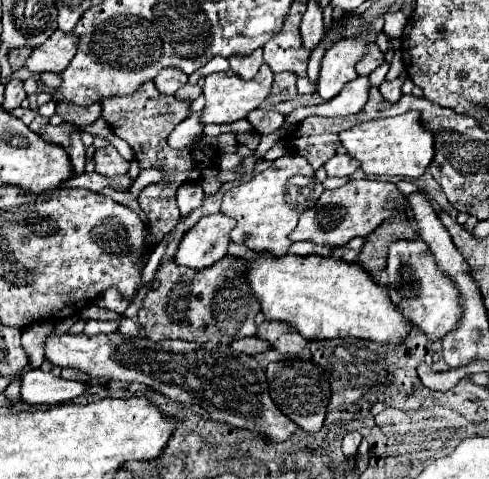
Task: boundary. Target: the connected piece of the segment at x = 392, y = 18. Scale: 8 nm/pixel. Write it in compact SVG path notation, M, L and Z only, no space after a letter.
M397 11L397 13L387 13L387 15L385 15L383 31L387 33L387 37L397 39L397 37L401 37L401 33L403 33L403 29L405 29L405 23L407 23L407 17L405 17L401 11Z

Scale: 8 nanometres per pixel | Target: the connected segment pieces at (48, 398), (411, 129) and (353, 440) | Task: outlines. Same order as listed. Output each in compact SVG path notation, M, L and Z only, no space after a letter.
M29 369L21 377L21 399L31 405L59 405L87 391L83 381L67 381L41 369Z
M417 111L359 123L349 131L341 131L339 139L347 153L361 163L365 175L417 179L419 175L423 175L423 171L429 167L433 159L433 135L427 129L423 129Z
M353 431L353 433L347 433L345 437L343 437L343 453L345 453L345 457L353 457L355 453L357 453L357 447L359 447L359 443L361 443L361 433L359 431Z

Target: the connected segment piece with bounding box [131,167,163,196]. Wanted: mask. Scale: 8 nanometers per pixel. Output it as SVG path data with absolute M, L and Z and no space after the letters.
M149 167L149 169L141 169L139 177L135 179L133 187L131 187L131 193L134 196L138 196L147 185L153 185L153 183L161 183L163 179L163 171L159 167Z

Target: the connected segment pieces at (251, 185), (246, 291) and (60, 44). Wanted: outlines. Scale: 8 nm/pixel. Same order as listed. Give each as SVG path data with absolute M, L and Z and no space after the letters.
M285 155L271 163L269 169L257 173L251 181L229 189L223 195L221 213L237 221L231 231L233 243L243 243L253 251L271 251L273 255L285 255L291 247L289 233L297 227L297 221L305 209L311 209L323 193L323 185L315 179L315 173L305 157Z
M225 255L211 267L205 267L201 271L181 267L175 261L163 261L163 265L157 271L157 279L147 293L143 307L139 309L139 323L145 329L147 337L151 341L161 341L161 339L183 339L183 341L195 341L195 343L223 343L231 345L237 339L251 337L257 333L255 325L255 315L259 313L259 303L253 297L249 285L243 279L245 271L245 261L235 259L231 255Z
M57 31L43 45L33 47L23 67L31 73L41 73L41 71L61 73L71 63L75 51L77 51L77 37L73 37L71 33Z

